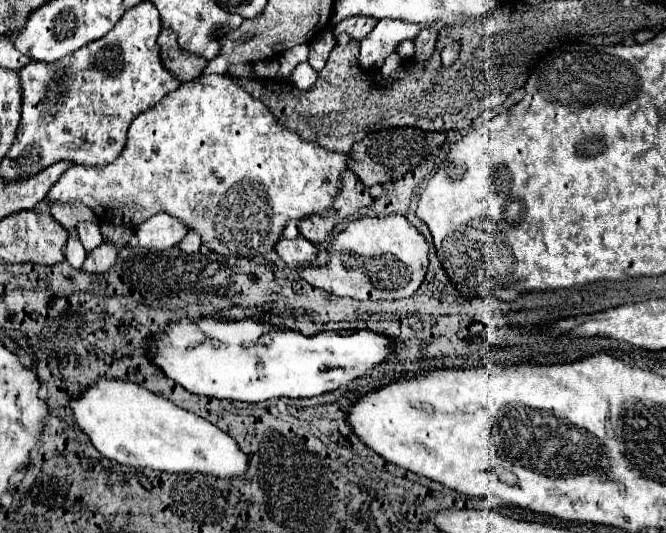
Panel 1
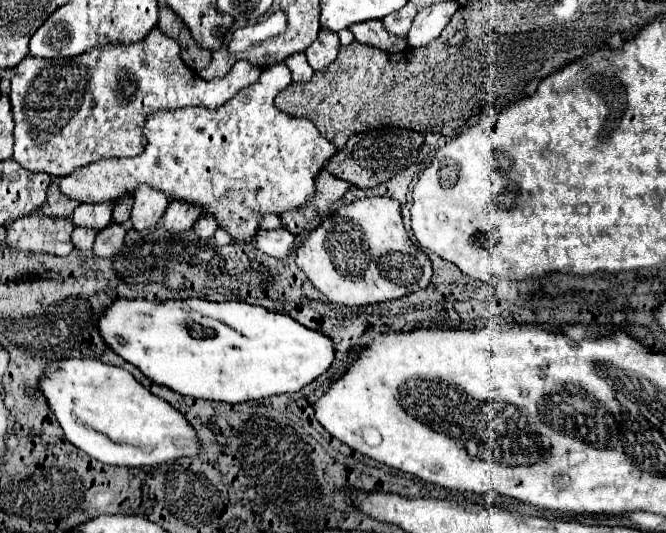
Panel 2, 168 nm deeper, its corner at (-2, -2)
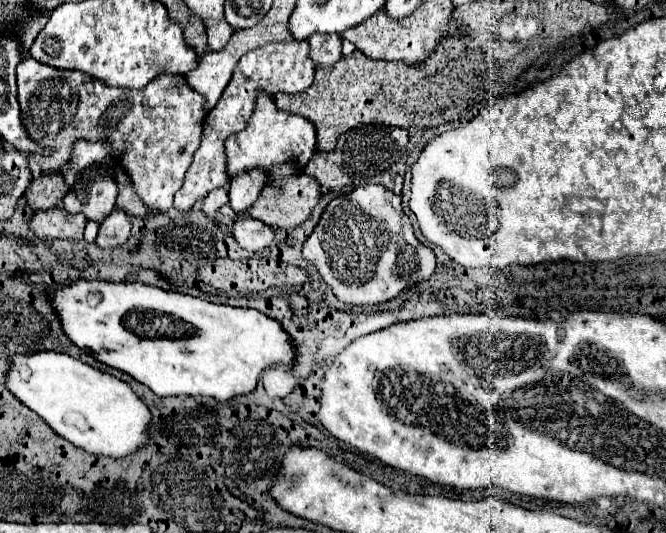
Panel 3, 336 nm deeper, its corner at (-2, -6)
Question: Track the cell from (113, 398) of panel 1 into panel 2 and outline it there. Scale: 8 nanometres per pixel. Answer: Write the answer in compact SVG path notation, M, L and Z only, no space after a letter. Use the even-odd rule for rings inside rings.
M60 360L44 370L40 390L44 392L66 438L76 448L104 464L126 468L160 466L178 458L198 456L202 450L202 442L198 442L198 434L186 416L182 416L182 412L178 412L170 402L150 394L130 372L122 368L102 364L100 360Z

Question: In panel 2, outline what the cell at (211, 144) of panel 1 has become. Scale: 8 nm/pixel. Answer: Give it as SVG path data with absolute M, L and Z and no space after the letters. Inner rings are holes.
M276 62L262 70L256 84L242 88L222 108L178 108L174 112L158 110L146 120L144 136L146 148L140 156L122 160L98 160L84 168L74 170L70 176L60 180L60 192L70 200L100 204L104 200L118 202L122 196L132 194L140 184L148 184L172 200L180 200L202 208L204 214L216 218L218 226L224 228L232 240L252 242L258 236L260 224L266 214L282 214L286 210L302 208L314 196L314 180L324 164L336 154L334 144L320 136L320 132L306 118L294 118L280 112L274 106L274 98L292 82L290 70L284 62Z

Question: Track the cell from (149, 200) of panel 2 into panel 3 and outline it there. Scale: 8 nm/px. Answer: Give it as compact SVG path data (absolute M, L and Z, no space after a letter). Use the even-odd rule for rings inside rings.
M26 56L18 68L18 100L22 108L22 122L38 144L52 148L52 156L30 156L42 170L58 170L70 160L72 144L80 138L84 140L108 140L112 144L114 162L122 164L128 176L134 180L134 188L142 202L154 212L168 212L174 204L174 194L182 188L184 174L192 162L202 134L202 120L206 112L202 110L204 100L194 92L184 76L158 76L148 86L140 90L130 88L108 88L100 80L92 80L82 72L58 70L36 62Z

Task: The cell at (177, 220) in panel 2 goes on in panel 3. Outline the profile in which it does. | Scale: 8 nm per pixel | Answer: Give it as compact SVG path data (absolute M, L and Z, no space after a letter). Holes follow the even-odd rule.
M272 42L244 54L234 70L230 84L220 96L218 104L206 114L206 120L202 122L200 146L194 152L194 160L186 172L184 186L176 192L174 208L180 212L188 212L194 208L198 200L206 198L212 188L228 186L230 176L226 176L224 142L230 134L236 134L242 128L246 128L252 116L258 92L266 92L268 96L276 96L278 92L300 94L306 88L310 88L310 84L314 82L314 70L316 70L316 64L310 60L310 54L304 48L304 42Z

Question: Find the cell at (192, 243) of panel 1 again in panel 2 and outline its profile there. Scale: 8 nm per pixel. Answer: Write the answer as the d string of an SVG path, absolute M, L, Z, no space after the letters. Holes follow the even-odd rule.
M200 216L198 222L194 224L194 232L196 232L196 236L202 238L202 240L212 238L214 232L216 232L216 228L218 228L218 224L216 224L214 218L210 218L210 216Z

